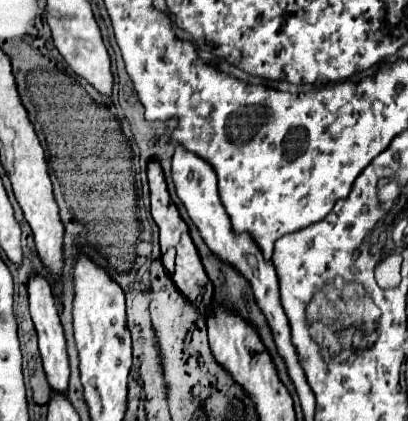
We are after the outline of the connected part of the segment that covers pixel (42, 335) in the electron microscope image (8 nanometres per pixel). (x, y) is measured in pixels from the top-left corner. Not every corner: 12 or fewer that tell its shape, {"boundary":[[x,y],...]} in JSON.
{"boundary":[[32,275],[28,299],[48,385],[66,395],[70,367],[50,283]]}

